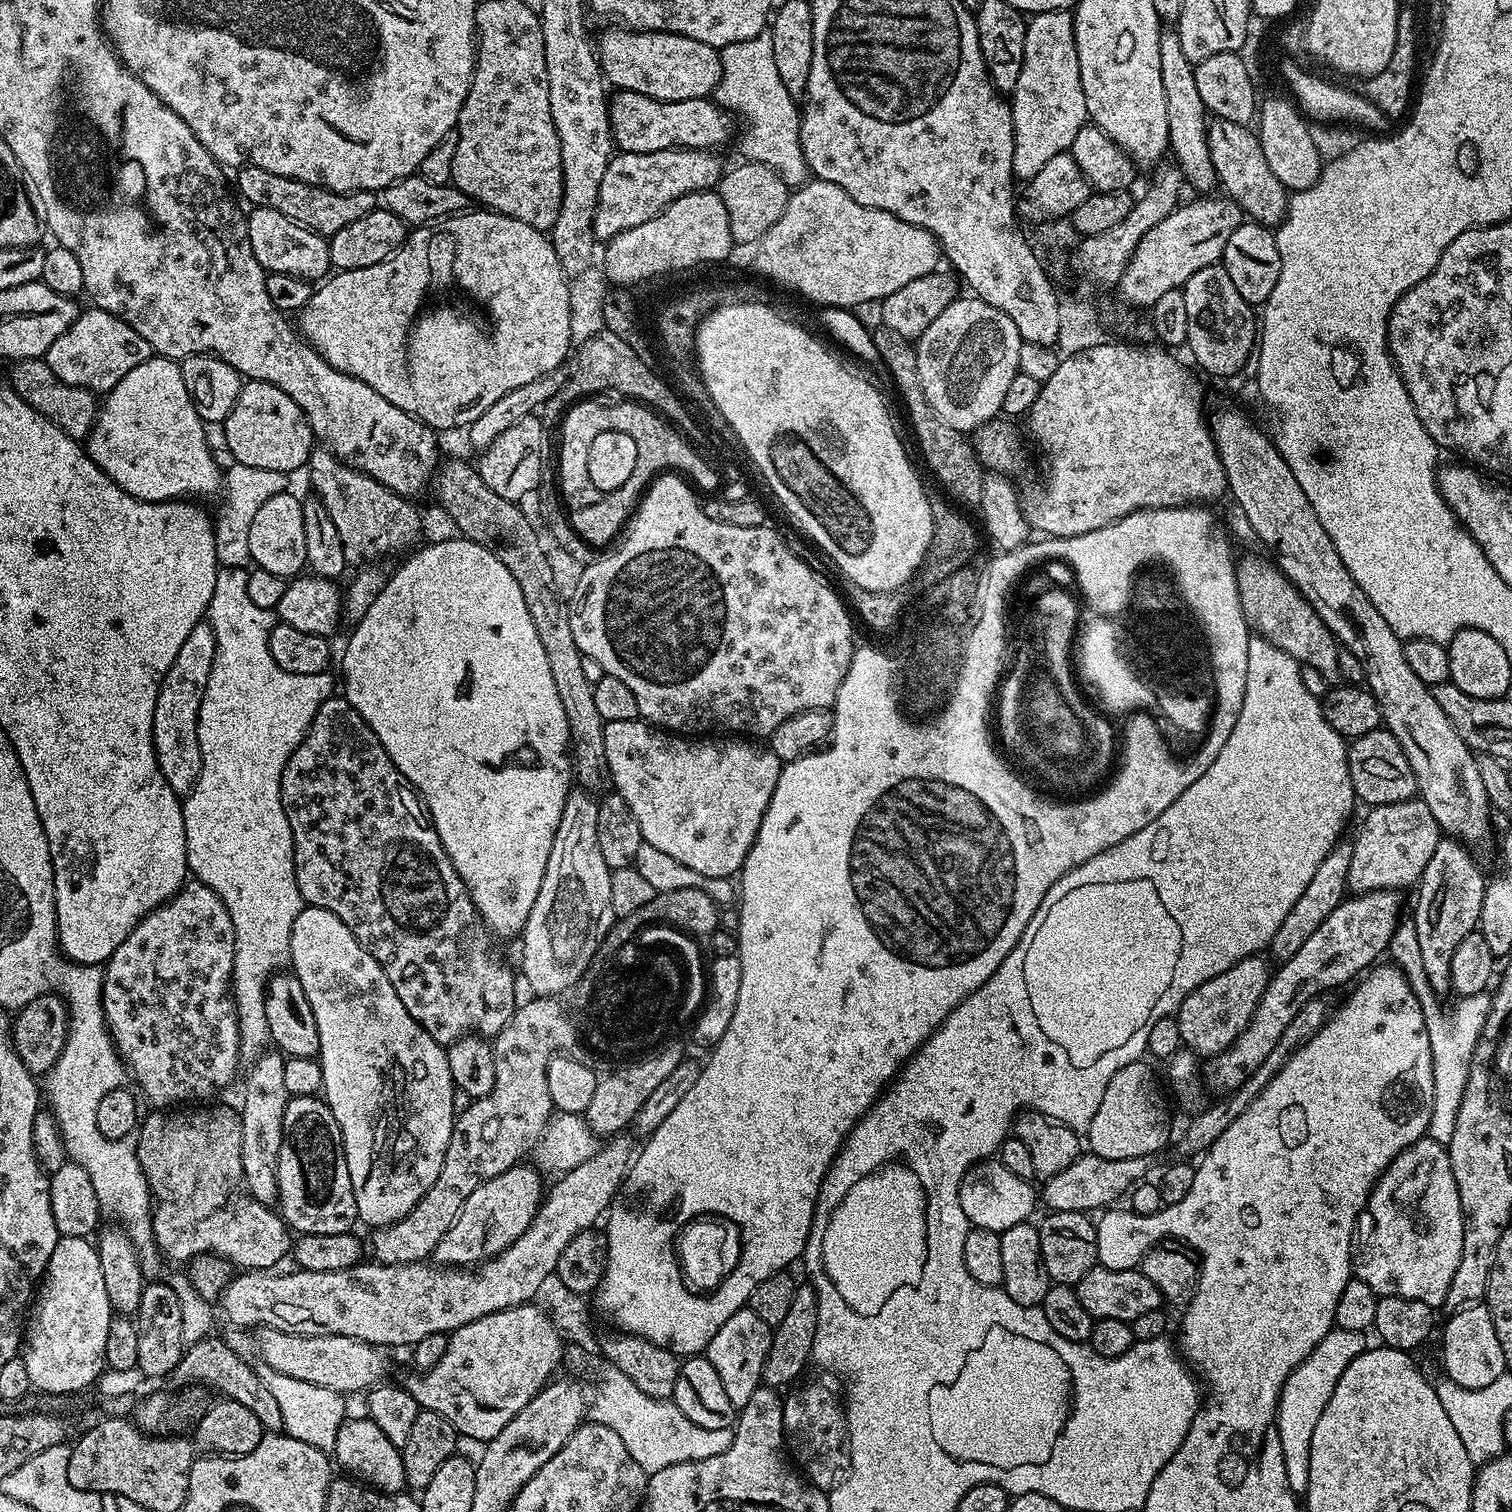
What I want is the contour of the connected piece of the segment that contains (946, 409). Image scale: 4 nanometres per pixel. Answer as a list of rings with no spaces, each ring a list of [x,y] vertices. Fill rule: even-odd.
[[[957,298],[952,301],[950,306],[946,306],[946,310],[942,310],[942,314],[938,314],[938,318],[934,318],[934,322],[930,322],[930,326],[926,326],[926,330],[915,341],[916,357],[918,358],[918,378],[922,378],[922,390],[926,394],[926,398],[930,402],[932,409],[942,418],[942,422],[946,422],[946,426],[950,426],[954,430],[965,434],[975,433],[976,429],[990,421],[997,419],[1001,415],[1004,408],[1006,390],[1010,387],[1016,374],[1020,372],[1018,366],[1018,350],[1022,343],[1018,334],[1018,326],[1014,326],[1014,322],[1010,322],[1010,318],[1006,318],[1006,314],[1002,314],[1002,310],[998,310],[994,306],[990,306],[986,302],[975,298]]]

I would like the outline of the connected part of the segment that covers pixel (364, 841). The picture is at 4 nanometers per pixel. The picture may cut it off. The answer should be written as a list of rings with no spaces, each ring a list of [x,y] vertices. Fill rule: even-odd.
[[[333,694],[326,702],[322,702],[322,706],[318,706],[318,714],[314,714],[306,738],[298,746],[298,750],[292,752],[292,756],[286,762],[286,770],[282,770],[280,797],[292,831],[296,885],[305,905],[330,910],[330,914],[338,914],[338,918],[346,922],[350,934],[354,934],[354,938],[358,938],[360,945],[375,958],[378,966],[382,966],[386,978],[390,978],[394,986],[394,994],[402,998],[402,1006],[406,1006],[410,1018],[414,1018],[414,1022],[418,1022],[418,1026],[422,1026],[422,1030],[426,1030],[426,1034],[430,1034],[434,1042],[447,1046],[456,1040],[461,1040],[464,1036],[473,1034],[481,1038],[494,1038],[498,1035],[502,1026],[510,1022],[510,1018],[516,1013],[518,1007],[516,980],[512,977],[512,972],[508,969],[499,946],[496,945],[499,943],[484,925],[484,920],[474,906],[458,870],[454,870],[438,838],[436,828],[432,825],[432,817],[428,815],[420,797],[417,796],[416,789],[396,769],[394,762],[390,762],[390,754],[386,754],[374,730],[370,730],[362,714],[358,714],[358,710],[354,710],[354,706],[350,706],[350,702],[344,699],[343,695]]]

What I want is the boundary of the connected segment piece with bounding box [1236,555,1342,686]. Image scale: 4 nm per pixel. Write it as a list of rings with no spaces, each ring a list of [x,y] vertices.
[[[1240,556],[1236,566],[1236,581],[1240,591],[1240,601],[1249,629],[1257,637],[1273,644],[1278,650],[1290,654],[1303,666],[1314,666],[1322,673],[1329,685],[1341,683],[1338,670],[1338,654],[1342,651],[1336,636],[1318,618],[1316,611],[1306,602],[1304,595],[1285,578],[1283,572],[1271,559],[1260,556]]]

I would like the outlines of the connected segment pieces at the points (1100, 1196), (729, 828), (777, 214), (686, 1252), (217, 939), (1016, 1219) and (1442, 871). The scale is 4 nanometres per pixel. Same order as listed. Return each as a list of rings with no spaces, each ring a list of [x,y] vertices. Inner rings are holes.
[[[1082,1154],[1070,1166],[1066,1166],[1066,1170],[1062,1170],[1062,1174],[1054,1174],[1049,1180],[1043,1181],[1044,1196],[1042,1192],[1042,1200],[1049,1205],[1047,1206],[1054,1212],[1082,1212],[1085,1214],[1095,1213],[1095,1208],[1099,1210],[1107,1209],[1109,1206],[1115,1205],[1119,1196],[1127,1197],[1133,1188],[1145,1179],[1149,1174],[1148,1163],[1149,1157],[1119,1158],[1118,1161],[1110,1158],[1102,1158],[1093,1154]]]
[[[643,719],[631,720],[626,726],[626,732],[628,732],[628,780],[621,782],[618,794],[626,802],[626,806],[630,806],[630,814],[634,814],[634,818],[638,818],[638,826],[642,830],[644,843],[662,850],[662,854],[670,854],[670,858],[682,862],[682,866],[690,866],[690,870],[703,876],[710,878],[735,877],[744,865],[746,854],[751,850],[754,838],[762,826],[762,818],[770,806],[774,786],[778,786],[782,762],[772,753],[771,747],[759,748],[756,745],[759,743],[745,742],[740,738],[685,738],[680,734],[669,734]]]
[[[743,162],[720,177],[718,191],[722,198],[722,206],[726,206],[726,214],[730,218],[730,234],[737,245],[755,245],[782,218],[788,205],[790,189],[770,166],[762,166],[751,162]]]
[[[696,1212],[672,1232],[672,1264],[678,1264],[684,1284],[693,1292],[707,1294],[722,1283],[734,1270],[740,1257],[740,1239],[744,1224],[724,1216],[724,1212]]]
[[[192,878],[184,887],[168,899],[165,904],[158,906],[149,916],[144,916],[130,930],[126,942],[114,950],[114,954],[103,965],[104,985],[102,986],[102,1006],[104,1007],[104,1021],[108,1023],[108,1031],[112,1033],[112,1039],[126,1065],[127,1071],[136,1079],[138,1087],[144,1091],[146,1099],[152,1103],[156,1110],[168,1110],[173,1106],[184,1106],[189,1102],[204,1102],[207,1096],[215,1094],[219,1088],[224,1088],[236,1076],[236,1067],[240,1064],[242,1049],[240,1047],[240,1019],[236,1013],[236,1002],[230,991],[232,987],[232,967],[234,966],[234,922],[230,922],[230,910],[210,890],[210,886],[201,884],[199,880]]]
[[[998,1160],[981,1161],[972,1165],[959,1186],[959,1205],[968,1222],[976,1228],[991,1232],[1005,1232],[1011,1226],[1025,1223],[1035,1206],[1038,1196],[1032,1184],[1007,1170]]]
[[[1442,838],[1438,846],[1434,846],[1434,855],[1426,862],[1426,870],[1415,889],[1416,909],[1410,923],[1418,951],[1422,953],[1426,978],[1438,994],[1452,992],[1450,964],[1454,962],[1454,950],[1458,950],[1466,934],[1477,931],[1482,914],[1486,875],[1468,852],[1471,852],[1469,845],[1455,838]]]

